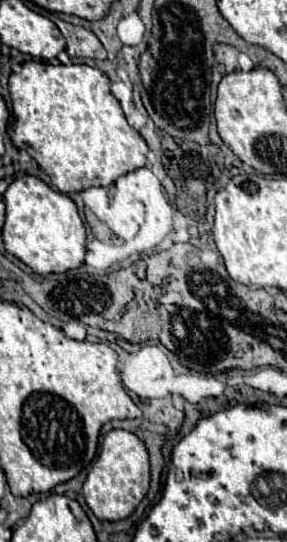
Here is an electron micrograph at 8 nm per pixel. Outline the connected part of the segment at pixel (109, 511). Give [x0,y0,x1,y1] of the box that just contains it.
[83,429,151,521]

